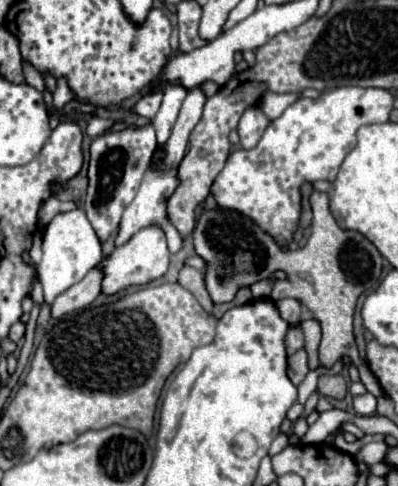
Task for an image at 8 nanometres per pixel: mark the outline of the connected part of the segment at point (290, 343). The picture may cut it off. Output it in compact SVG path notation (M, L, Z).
M292 326L288 329L288 334L286 335L286 349L287 354L291 356L298 350L304 347L304 335L299 326Z

